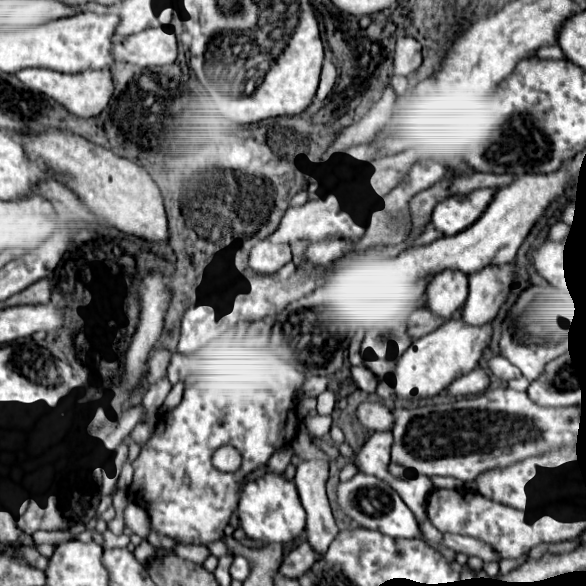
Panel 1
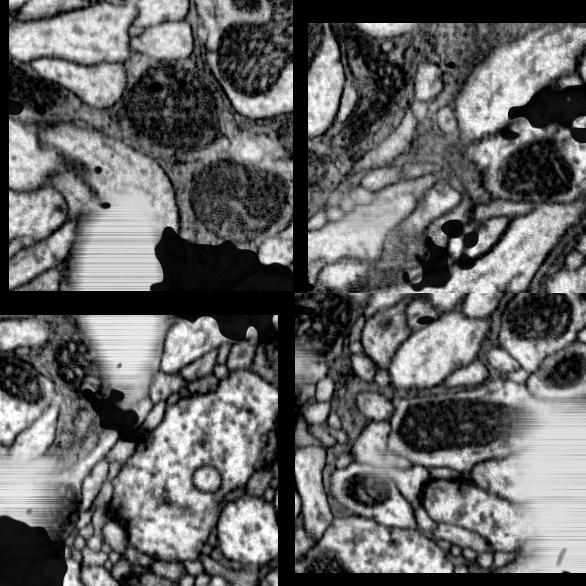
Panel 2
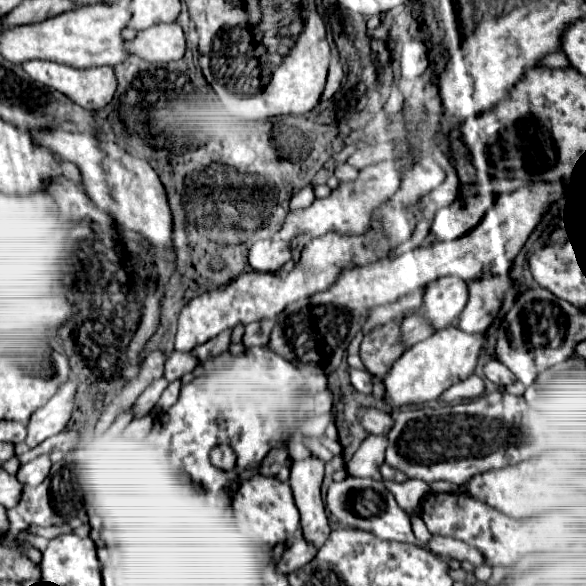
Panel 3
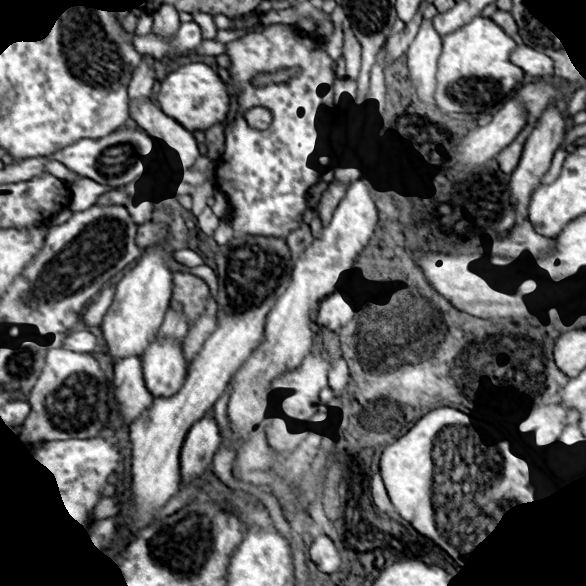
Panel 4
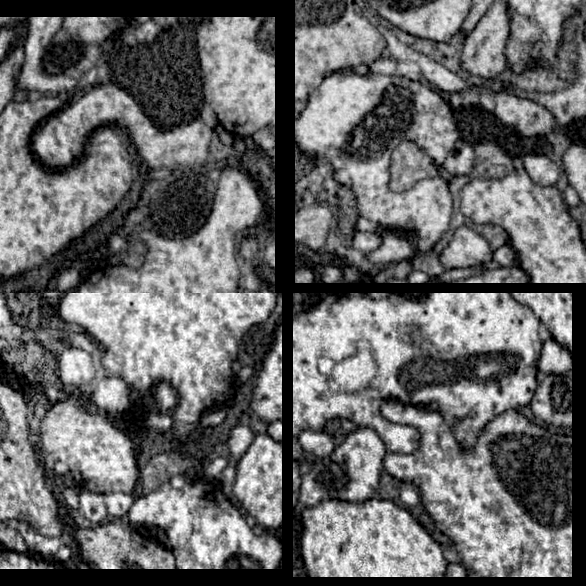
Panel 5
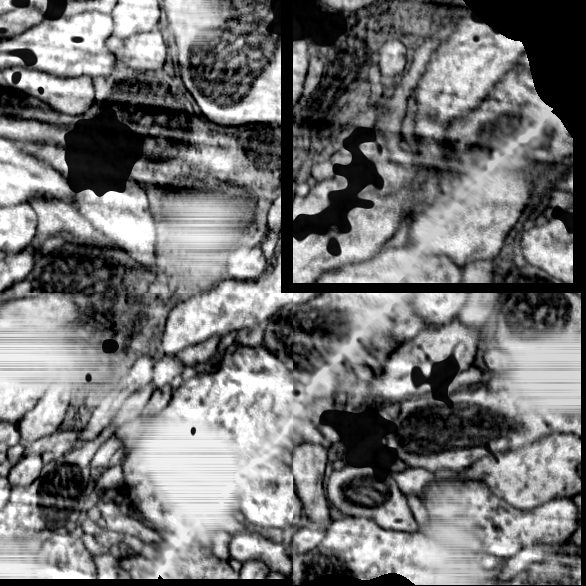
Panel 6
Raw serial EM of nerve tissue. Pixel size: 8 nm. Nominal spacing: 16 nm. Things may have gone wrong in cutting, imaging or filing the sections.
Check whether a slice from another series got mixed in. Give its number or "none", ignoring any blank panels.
5

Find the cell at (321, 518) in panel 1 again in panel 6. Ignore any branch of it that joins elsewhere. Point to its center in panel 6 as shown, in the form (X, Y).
(308, 462)

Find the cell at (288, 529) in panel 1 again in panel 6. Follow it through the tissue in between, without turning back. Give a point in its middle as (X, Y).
(271, 496)

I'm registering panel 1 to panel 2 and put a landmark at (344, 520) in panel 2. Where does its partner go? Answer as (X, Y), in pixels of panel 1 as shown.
(349, 532)

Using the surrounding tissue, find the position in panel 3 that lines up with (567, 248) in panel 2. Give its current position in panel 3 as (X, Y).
(553, 226)

